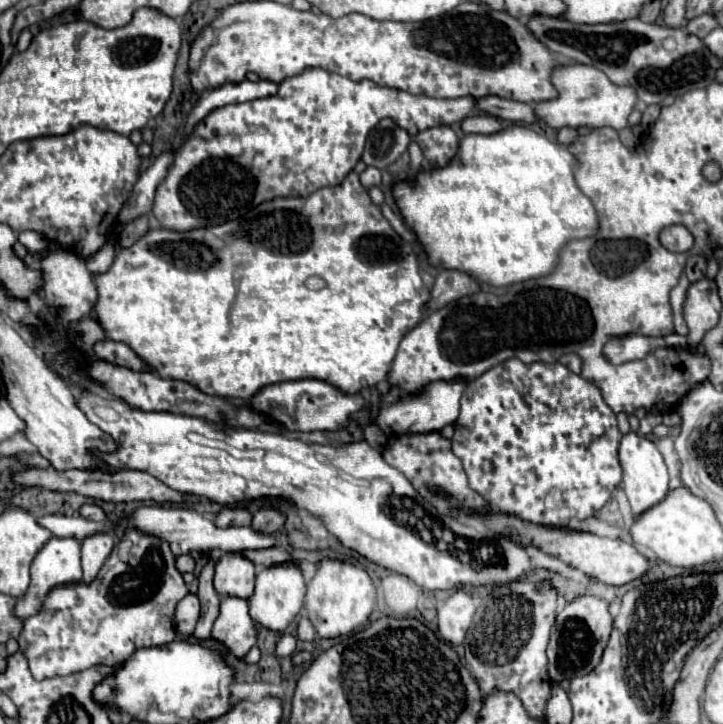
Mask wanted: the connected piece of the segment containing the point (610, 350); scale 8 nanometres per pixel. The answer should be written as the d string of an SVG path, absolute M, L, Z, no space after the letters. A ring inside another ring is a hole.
M623 335L623 337L613 337L605 343L603 347L603 355L609 363L613 365L621 365L627 361L635 361L635 359L643 359L647 357L647 353L651 353L653 349L665 347L663 339L651 339L651 337L643 337L643 335Z

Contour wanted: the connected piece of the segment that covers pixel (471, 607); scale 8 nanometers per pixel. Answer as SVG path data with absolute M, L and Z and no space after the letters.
M463 589L455 591L439 607L439 613L437 613L441 637L445 641L449 641L451 645L461 645L473 615L475 615L475 599L473 599L473 595L463 591Z

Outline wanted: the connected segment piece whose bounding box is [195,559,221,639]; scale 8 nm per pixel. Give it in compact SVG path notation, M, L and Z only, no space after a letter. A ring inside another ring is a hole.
M209 559L199 575L199 599L201 599L201 617L195 629L197 639L207 639L211 635L211 627L219 615L219 593L213 587L213 573L215 573L215 559Z

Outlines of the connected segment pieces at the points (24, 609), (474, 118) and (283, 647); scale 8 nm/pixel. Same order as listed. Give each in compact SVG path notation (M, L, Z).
M51 537L35 555L33 563L31 563L31 583L29 589L25 591L23 597L17 599L15 607L13 607L13 615L17 617L25 617L25 615L33 615L33 611L37 611L37 607L41 607L41 599L45 599L45 591L49 591L49 587L55 587L57 583L75 583L77 579L81 579L81 559L79 559L79 549L81 543L75 537Z
M471 115L461 123L461 129L463 129L463 133L489 135L489 133L501 131L501 123L493 115Z
M284 634L278 641L275 649L275 656L278 658L291 656L296 652L296 640L292 640L292 638L296 638L291 634Z

